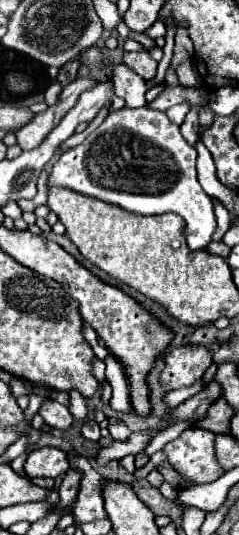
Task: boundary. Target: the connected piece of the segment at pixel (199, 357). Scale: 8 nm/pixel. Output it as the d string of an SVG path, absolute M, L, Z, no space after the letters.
M201 344L177 346L165 354L165 370L161 374L161 382L171 390L191 386L205 374L205 370L211 364L213 354L207 346Z

